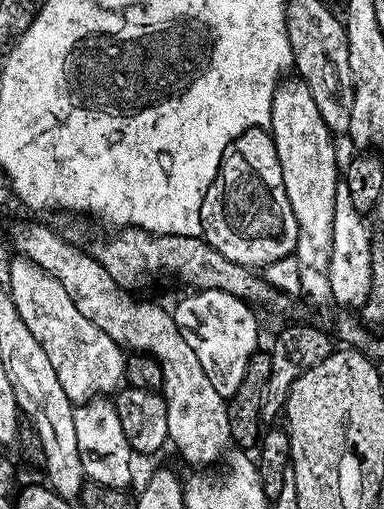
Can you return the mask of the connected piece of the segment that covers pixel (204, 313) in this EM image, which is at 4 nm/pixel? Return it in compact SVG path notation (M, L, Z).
M203 289L186 296L190 297L184 298L172 309L176 327L180 327L180 335L184 335L192 351L196 351L212 387L228 399L236 395L240 379L244 379L244 371L248 371L248 359L252 359L259 348L258 321L250 310L253 308L236 295L219 289Z

